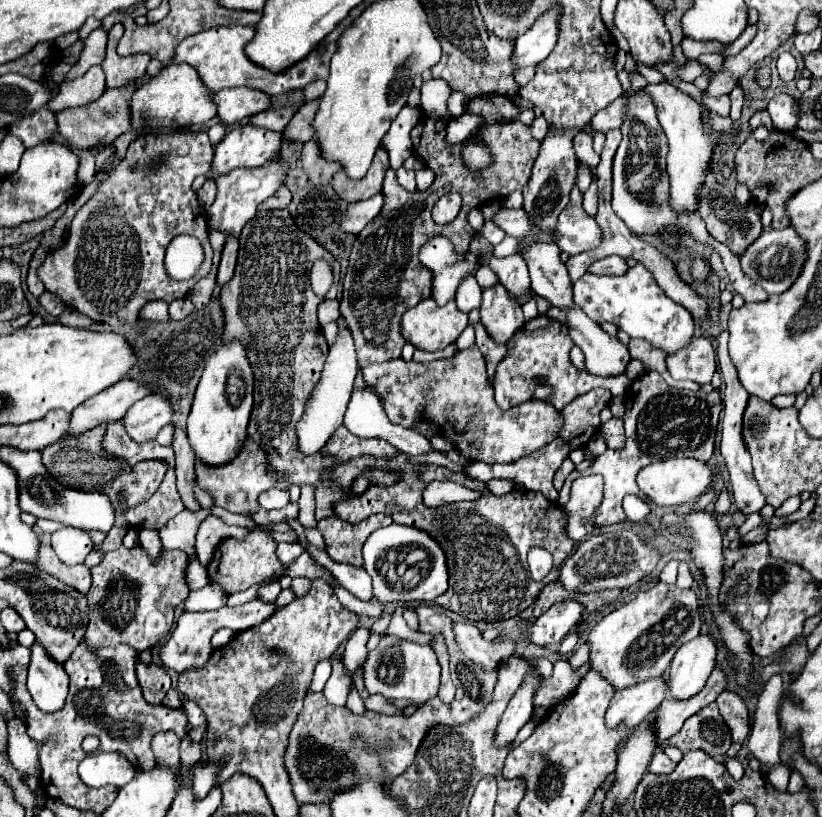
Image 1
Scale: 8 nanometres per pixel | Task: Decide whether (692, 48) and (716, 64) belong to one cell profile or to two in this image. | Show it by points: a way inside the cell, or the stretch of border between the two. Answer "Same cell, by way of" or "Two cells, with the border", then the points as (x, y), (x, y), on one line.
Two cells, with the border (697, 60), (701, 55), (704, 54), (721, 53)

